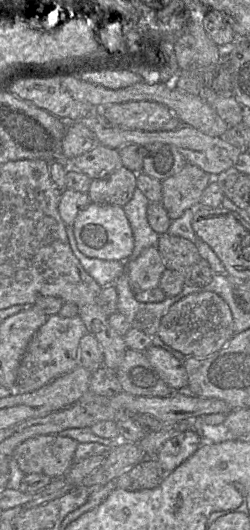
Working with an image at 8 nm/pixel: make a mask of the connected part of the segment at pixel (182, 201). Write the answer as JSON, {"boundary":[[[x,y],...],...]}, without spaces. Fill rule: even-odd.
{"boundary":[[[187,163],[177,174],[162,181],[162,204],[171,220],[200,204],[203,192],[214,178],[199,167]]]}

